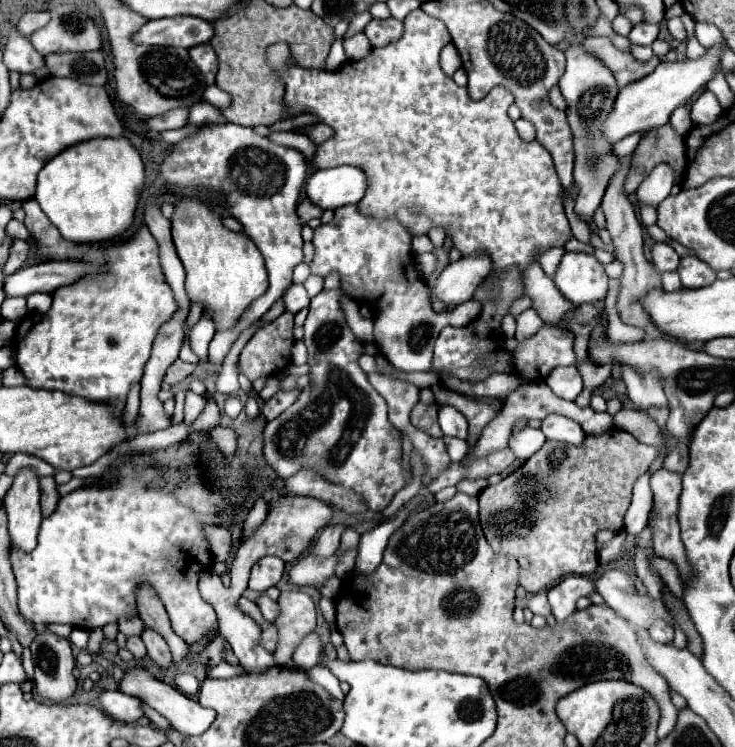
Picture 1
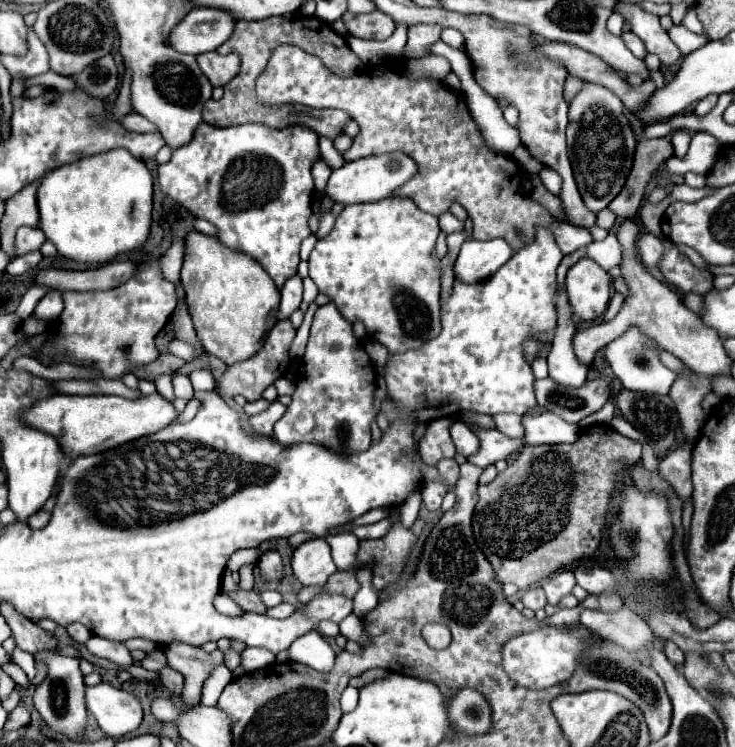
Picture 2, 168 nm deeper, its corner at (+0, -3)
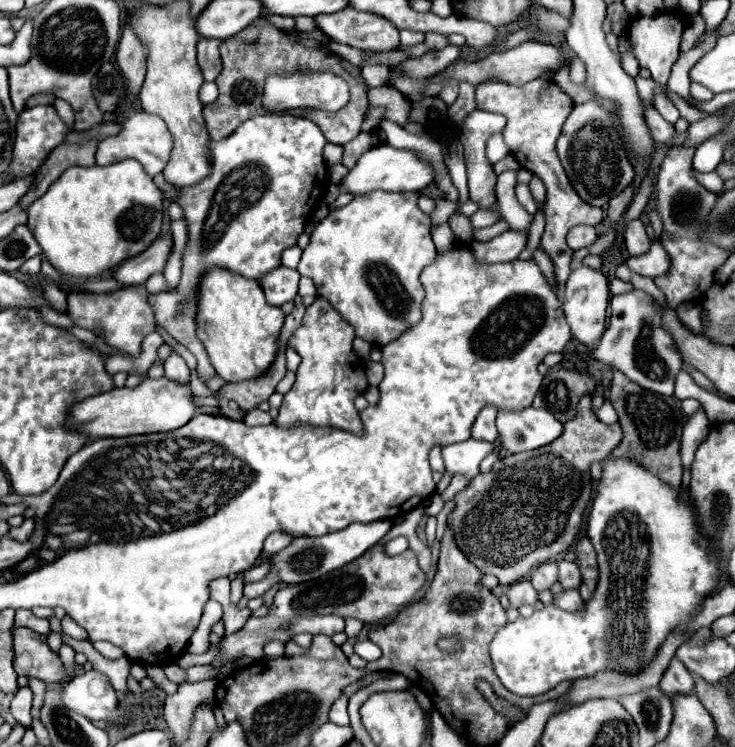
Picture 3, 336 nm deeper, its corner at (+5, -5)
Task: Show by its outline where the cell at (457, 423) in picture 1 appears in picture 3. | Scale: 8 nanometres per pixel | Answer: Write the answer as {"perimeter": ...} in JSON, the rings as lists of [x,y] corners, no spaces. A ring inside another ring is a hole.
{"perimeter":[[[466,439],[460,443],[450,443],[442,447],[442,457],[446,463],[446,469],[450,473],[464,473],[464,475],[478,475],[478,465],[480,461],[494,451],[492,443],[486,441],[476,441],[476,439]]]}

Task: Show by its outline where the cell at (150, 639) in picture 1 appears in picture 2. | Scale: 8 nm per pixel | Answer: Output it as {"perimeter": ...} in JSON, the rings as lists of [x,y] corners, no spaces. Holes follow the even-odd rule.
{"perimeter":[[[169,665],[163,667],[159,673],[161,673],[161,683],[163,683],[173,695],[181,695],[181,689],[183,689],[183,677],[181,677],[181,673],[177,673],[175,669],[171,669]]]}

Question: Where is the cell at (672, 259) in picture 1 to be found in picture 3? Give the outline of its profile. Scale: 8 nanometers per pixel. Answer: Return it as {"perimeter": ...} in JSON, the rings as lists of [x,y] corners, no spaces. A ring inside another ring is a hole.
{"perimeter":[[[640,219],[632,221],[626,227],[626,231],[624,231],[624,243],[626,243],[626,249],[628,249],[630,255],[644,255],[650,249],[652,241],[648,239],[648,235],[646,235],[644,225],[642,225]]]}

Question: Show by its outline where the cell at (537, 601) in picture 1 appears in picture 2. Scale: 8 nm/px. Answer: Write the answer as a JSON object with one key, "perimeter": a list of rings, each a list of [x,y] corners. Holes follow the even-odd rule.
{"perimeter":[[[535,585],[535,587],[529,587],[529,589],[525,589],[525,591],[521,591],[521,601],[523,601],[523,605],[525,607],[529,607],[529,609],[533,609],[533,611],[537,611],[537,609],[543,609],[545,605],[547,605],[547,599],[545,599],[545,593],[543,593],[543,589],[539,587],[539,585]]]}

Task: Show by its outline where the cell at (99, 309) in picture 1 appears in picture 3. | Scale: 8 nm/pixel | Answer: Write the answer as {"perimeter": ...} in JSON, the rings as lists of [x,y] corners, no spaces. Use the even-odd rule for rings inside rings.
{"perimeter":[[[132,285],[110,293],[70,293],[68,317],[74,321],[74,325],[98,333],[110,347],[118,347],[120,351],[136,357],[140,355],[144,337],[156,329],[154,309],[148,301],[150,295],[152,293],[148,293],[144,285]]]}

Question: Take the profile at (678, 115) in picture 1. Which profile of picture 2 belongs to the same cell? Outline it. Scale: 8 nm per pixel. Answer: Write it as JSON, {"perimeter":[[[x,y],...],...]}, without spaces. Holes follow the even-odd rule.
{"perimeter":[[[675,131],[675,133],[671,135],[671,141],[673,141],[675,155],[677,155],[677,157],[685,157],[687,147],[689,147],[689,141],[691,141],[691,135],[689,135],[687,131]]]}

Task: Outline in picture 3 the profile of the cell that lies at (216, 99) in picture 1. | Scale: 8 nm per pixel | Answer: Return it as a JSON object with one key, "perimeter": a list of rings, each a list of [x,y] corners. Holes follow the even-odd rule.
{"perimeter":[[[204,83],[200,89],[200,101],[202,103],[214,103],[218,97],[218,87],[216,83]]]}

